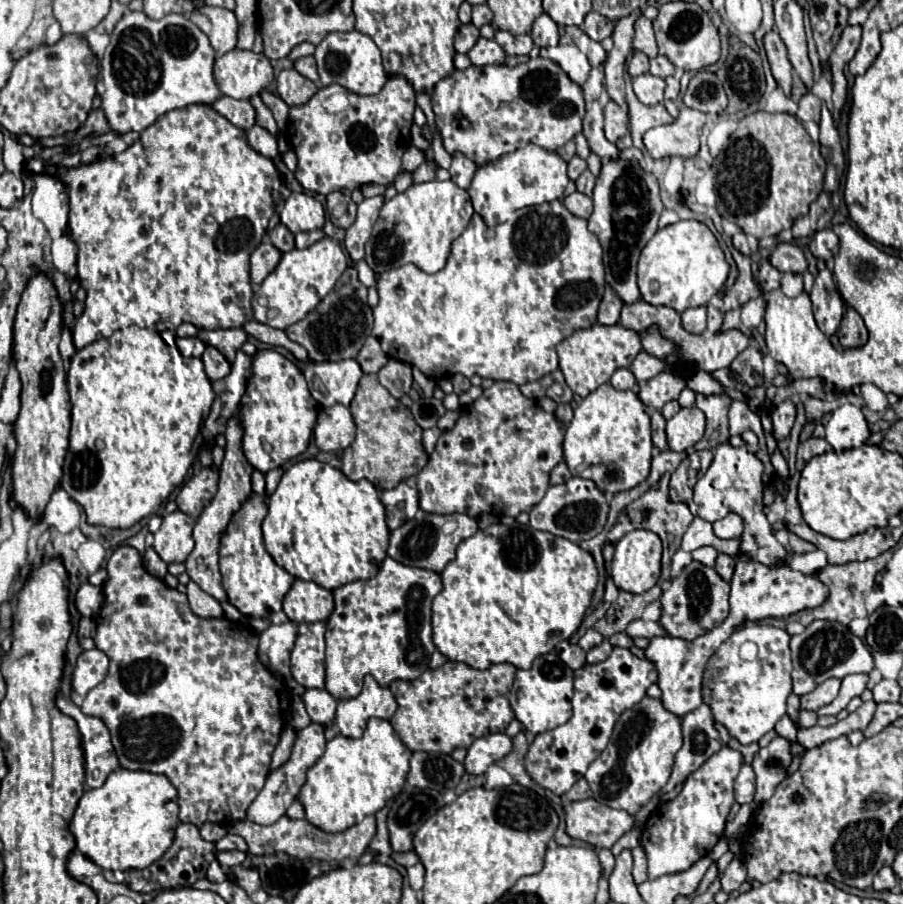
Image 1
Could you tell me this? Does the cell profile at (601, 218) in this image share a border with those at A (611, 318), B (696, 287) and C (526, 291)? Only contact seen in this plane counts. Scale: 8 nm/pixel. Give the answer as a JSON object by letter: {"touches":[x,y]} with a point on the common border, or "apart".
{"A":{"touches":[615,293]},"B":{"touches":[637,265]},"C":{"touches":[601,247]}}

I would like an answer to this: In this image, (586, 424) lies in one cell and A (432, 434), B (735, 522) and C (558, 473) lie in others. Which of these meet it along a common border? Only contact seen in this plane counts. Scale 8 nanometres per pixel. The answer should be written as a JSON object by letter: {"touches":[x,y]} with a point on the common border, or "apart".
{"A":"apart","B":"apart","C":{"touches":[568,467]}}

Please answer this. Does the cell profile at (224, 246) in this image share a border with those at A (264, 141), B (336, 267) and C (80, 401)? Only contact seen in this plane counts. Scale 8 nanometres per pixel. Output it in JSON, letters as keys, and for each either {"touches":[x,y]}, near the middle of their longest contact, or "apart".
{"A":{"touches":[256,150]},"B":{"touches":[251,306]},"C":{"touches":[125,328]}}

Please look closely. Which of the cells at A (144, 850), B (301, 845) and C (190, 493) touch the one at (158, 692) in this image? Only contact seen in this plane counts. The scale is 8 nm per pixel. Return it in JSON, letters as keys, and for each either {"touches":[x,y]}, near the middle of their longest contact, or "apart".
{"A":{"touches":[166,778]},"B":{"touches":[235,820]},"C":"apart"}

